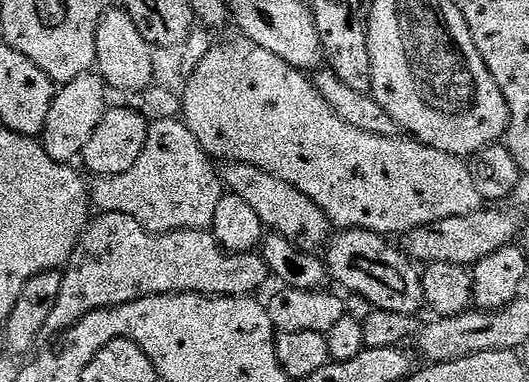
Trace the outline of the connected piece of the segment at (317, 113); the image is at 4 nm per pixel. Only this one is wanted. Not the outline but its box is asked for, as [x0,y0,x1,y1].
[181,40,484,236]

